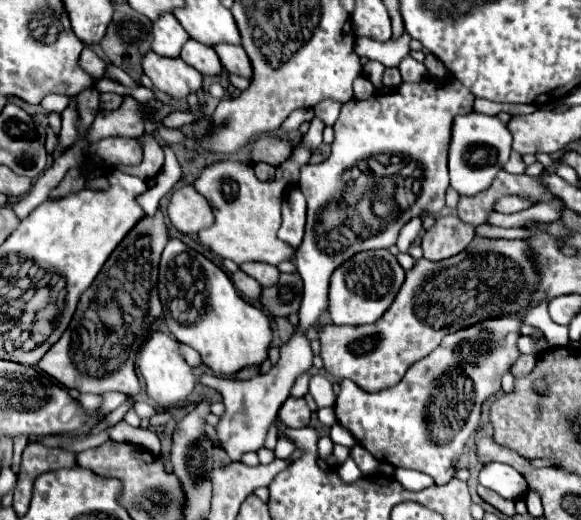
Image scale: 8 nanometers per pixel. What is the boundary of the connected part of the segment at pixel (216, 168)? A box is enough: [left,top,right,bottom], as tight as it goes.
[194,143,312,265]

